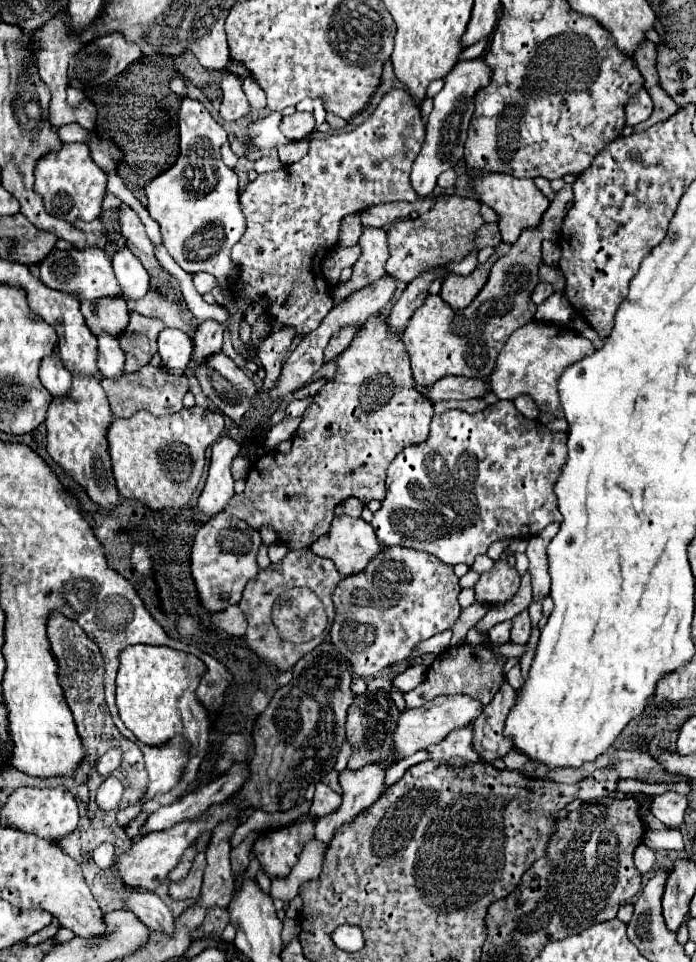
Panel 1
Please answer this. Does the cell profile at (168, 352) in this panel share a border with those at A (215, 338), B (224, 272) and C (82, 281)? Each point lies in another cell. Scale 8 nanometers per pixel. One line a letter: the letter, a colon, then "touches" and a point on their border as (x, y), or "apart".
A: touches (192, 353)
B: apart
C: apart

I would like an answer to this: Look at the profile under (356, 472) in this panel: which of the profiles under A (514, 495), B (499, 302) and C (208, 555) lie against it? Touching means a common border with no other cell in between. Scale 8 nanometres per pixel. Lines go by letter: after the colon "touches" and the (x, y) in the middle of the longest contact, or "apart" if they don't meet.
A: touches (402, 450)
B: touches (409, 358)
C: touches (241, 519)

